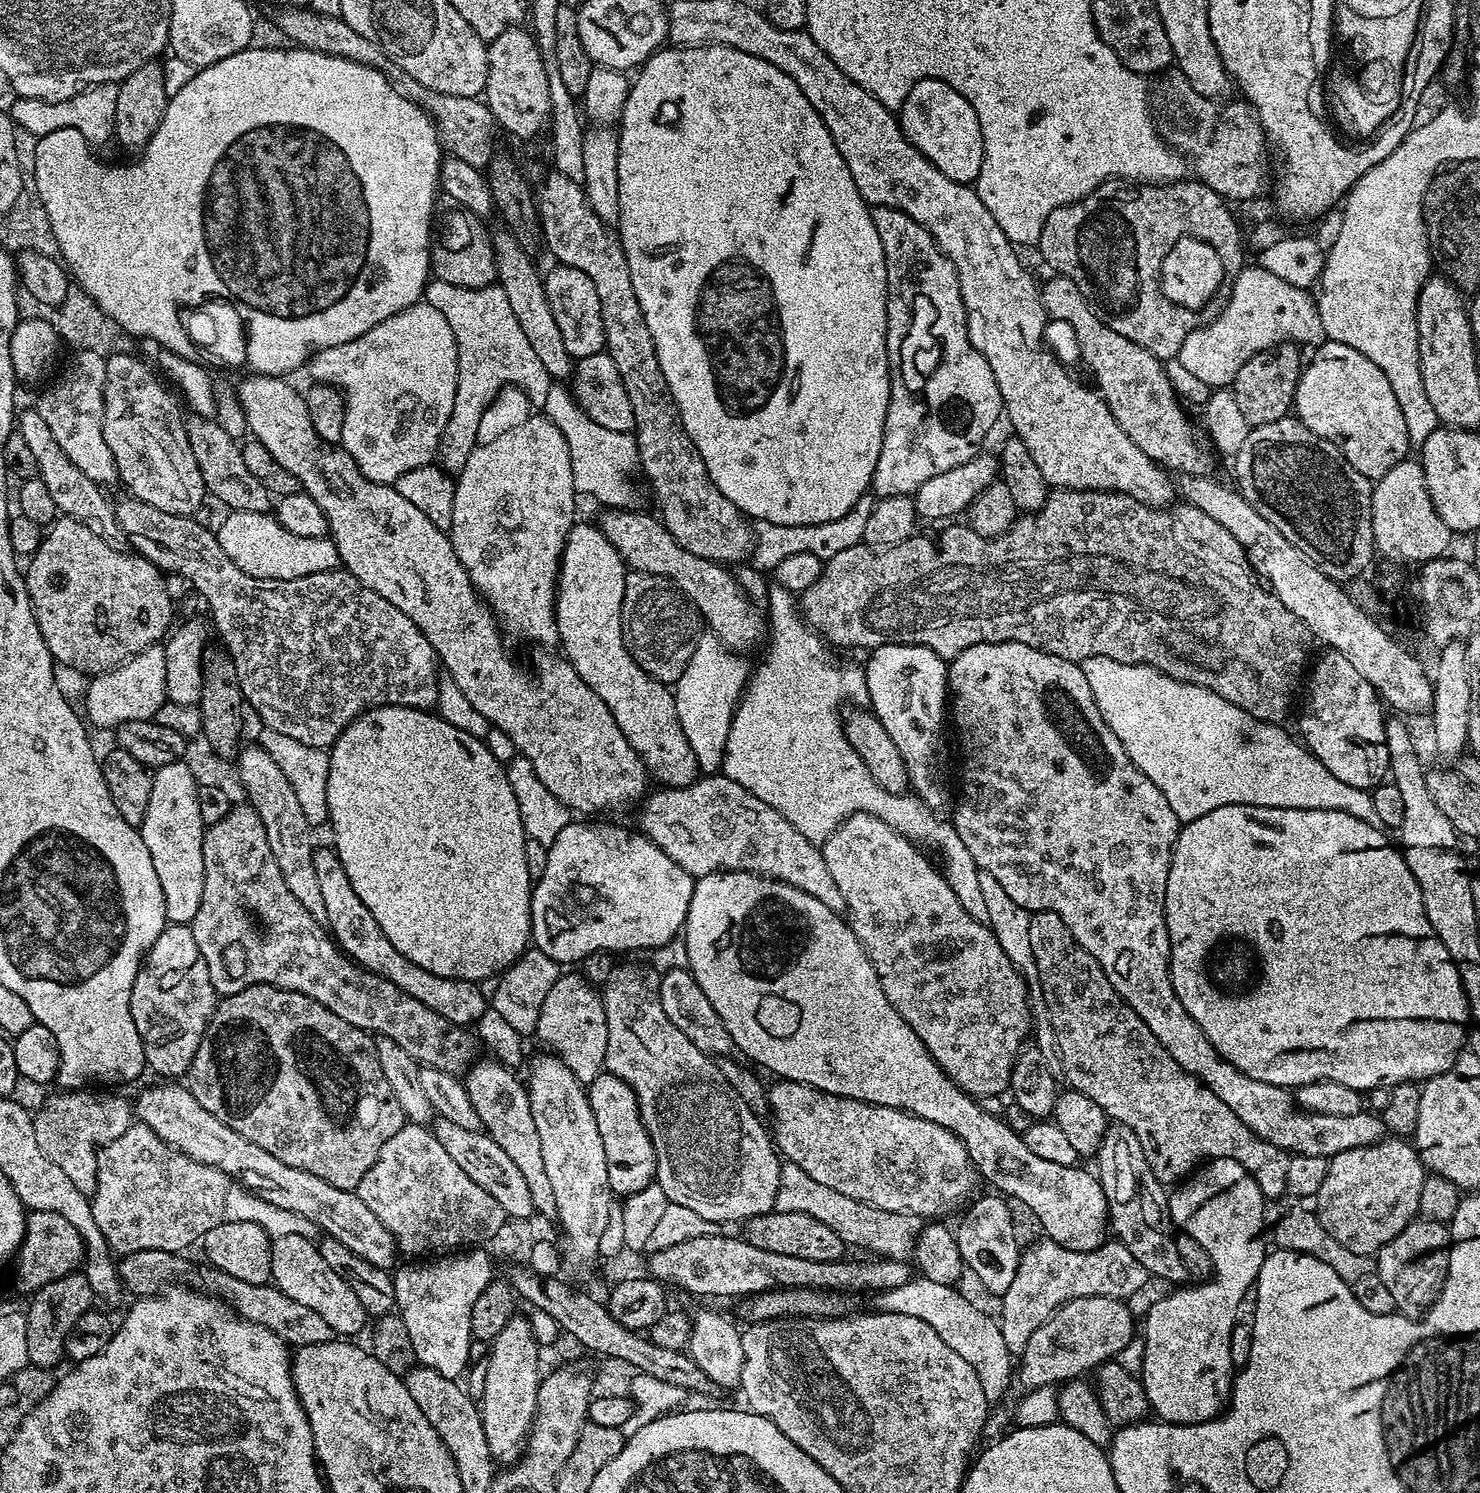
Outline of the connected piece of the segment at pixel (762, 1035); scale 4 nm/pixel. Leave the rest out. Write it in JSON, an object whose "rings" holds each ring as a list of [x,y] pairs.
{"rings":[[[715,872],[709,876],[699,877],[692,885],[692,897],[688,907],[688,917],[684,919],[682,939],[688,955],[687,969],[693,978],[702,986],[702,994],[710,998],[710,1006],[718,1010],[718,1018],[726,1022],[726,1030],[730,1030],[730,1038],[737,1049],[740,1048],[749,1056],[747,1059],[753,1065],[761,1064],[768,1072],[773,1072],[773,1077],[781,1080],[793,1080],[814,1086],[823,1092],[829,1092],[835,1096],[854,1098],[862,1102],[870,1102],[878,1106],[890,1106],[901,1108],[904,1112],[911,1112],[918,1118],[926,1118],[930,1122],[938,1122],[938,1126],[946,1126],[966,1146],[968,1157],[972,1160],[975,1169],[980,1162],[990,1162],[994,1156],[1000,1156],[1002,1152],[1022,1152],[1023,1135],[1017,1133],[1004,1120],[999,1120],[992,1112],[983,1108],[983,1103],[977,1102],[952,1081],[949,1076],[934,1062],[934,1058],[922,1046],[918,1034],[910,1030],[910,1026],[890,1006],[890,998],[882,990],[882,982],[878,982],[878,974],[854,930],[849,926],[847,919],[841,913],[830,910],[830,906],[822,906],[818,898],[798,890],[781,880],[772,880],[769,876],[759,876],[753,872]]]}

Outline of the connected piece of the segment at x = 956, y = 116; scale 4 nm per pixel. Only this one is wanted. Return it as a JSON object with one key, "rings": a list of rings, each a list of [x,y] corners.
{"rings":[[[941,80],[914,82],[914,86],[910,86],[910,94],[906,94],[906,102],[902,102],[902,106],[898,110],[898,119],[900,129],[904,131],[904,137],[930,163],[938,166],[938,170],[942,170],[942,174],[946,174],[946,178],[950,178],[959,184],[975,185],[984,161],[982,126],[978,126],[978,114],[974,114],[974,106],[970,106],[970,102],[966,102],[966,98],[962,98],[962,94],[958,94],[958,90],[954,90],[954,86],[950,86]]]}

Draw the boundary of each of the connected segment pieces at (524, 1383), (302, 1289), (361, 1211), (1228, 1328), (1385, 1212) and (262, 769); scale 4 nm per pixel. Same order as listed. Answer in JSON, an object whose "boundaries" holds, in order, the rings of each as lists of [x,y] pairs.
{"boundaries":[[[[520,1315],[509,1316],[506,1326],[502,1326],[502,1331],[490,1342],[486,1352],[486,1390],[478,1397],[486,1446],[495,1463],[500,1466],[515,1464],[525,1452],[542,1379],[541,1345],[537,1344],[532,1333],[531,1319],[527,1315]]],[[[282,1234],[271,1237],[270,1254],[271,1283],[286,1298],[294,1298],[302,1306],[314,1310],[330,1326],[330,1330],[340,1338],[356,1338],[356,1335],[369,1323],[368,1311],[358,1302],[358,1294],[334,1270],[330,1270],[326,1258],[322,1258],[320,1246],[316,1240],[302,1238],[302,1234]]],[[[183,1083],[161,1084],[164,1084],[161,1088],[148,1088],[137,1100],[134,1100],[134,1116],[139,1123],[150,1126],[150,1130],[154,1130],[179,1152],[185,1152],[187,1156],[194,1158],[194,1162],[222,1170],[227,1174],[229,1181],[235,1182],[241,1188],[247,1188],[258,1198],[262,1198],[262,1202],[270,1202],[270,1206],[279,1206],[282,1210],[290,1210],[293,1214],[302,1214],[302,1218],[309,1220],[324,1236],[342,1242],[342,1246],[358,1254],[358,1258],[366,1258],[366,1262],[379,1268],[392,1270],[397,1267],[398,1249],[390,1230],[386,1230],[386,1226],[378,1222],[378,1217],[370,1211],[370,1206],[366,1206],[366,1202],[362,1202],[362,1198],[358,1198],[355,1191],[347,1192],[338,1186],[330,1186],[330,1182],[322,1182],[322,1178],[314,1178],[314,1174],[306,1174],[306,1170],[294,1170],[294,1166],[286,1166],[286,1162],[278,1162],[274,1154],[266,1154],[262,1146],[254,1146],[254,1142],[242,1138],[238,1130],[230,1130],[226,1122],[218,1122],[218,1118],[214,1118],[210,1110],[198,1106],[198,1098],[194,1098],[194,1094],[189,1092]]],[[[1234,1158],[1207,1161],[1168,1192],[1168,1215],[1173,1225],[1181,1233],[1184,1231],[1188,1236],[1196,1236],[1197,1242],[1208,1251],[1209,1262],[1216,1267],[1216,1277],[1205,1284],[1189,1283],[1187,1286],[1173,1287],[1169,1296],[1149,1306],[1144,1324],[1142,1320],[1144,1361],[1138,1367],[1138,1375],[1144,1383],[1149,1409],[1157,1412],[1163,1423],[1197,1424],[1213,1420],[1224,1411],[1231,1397],[1234,1379],[1232,1331],[1236,1328],[1240,1303],[1247,1296],[1249,1299],[1266,1255],[1264,1240],[1260,1237],[1266,1232],[1264,1204],[1266,1198],[1262,1190],[1258,1190],[1258,1182],[1254,1182],[1246,1166],[1234,1162]]],[[[1385,1138],[1376,1144],[1358,1146],[1358,1150],[1342,1150],[1342,1154],[1329,1159],[1322,1190],[1318,1190],[1314,1197],[1314,1211],[1322,1226],[1326,1226],[1326,1231],[1337,1242],[1342,1242],[1346,1250],[1375,1257],[1382,1250],[1382,1246],[1390,1242],[1390,1238],[1398,1235],[1411,1220],[1417,1219],[1425,1175],[1426,1169],[1420,1160],[1420,1153],[1404,1138]]],[[[259,746],[241,747],[240,755],[234,761],[236,772],[240,775],[240,784],[244,787],[247,803],[262,818],[262,826],[266,826],[266,842],[270,842],[270,854],[274,854],[274,862],[278,862],[278,870],[282,870],[282,878],[289,888],[290,894],[310,910],[310,914],[319,924],[327,925],[326,906],[322,899],[317,874],[314,871],[314,854],[317,845],[312,844],[314,826],[306,822],[306,814],[302,814],[302,805],[298,802],[286,774],[276,765],[274,758],[266,754]]]]}

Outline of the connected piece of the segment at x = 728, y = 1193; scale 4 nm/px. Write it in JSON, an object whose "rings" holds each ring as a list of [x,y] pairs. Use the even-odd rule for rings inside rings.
{"rings":[[[648,962],[620,964],[609,974],[608,981],[605,982],[604,988],[602,987],[602,999],[606,1010],[606,1030],[608,1031],[604,1068],[614,1073],[618,1078],[625,1080],[634,1090],[636,1101],[640,1107],[640,1117],[654,1146],[654,1154],[656,1155],[655,1183],[657,1185],[660,1183],[660,1188],[664,1191],[665,1201],[668,1204],[686,1206],[687,1209],[694,1210],[702,1218],[719,1226],[724,1226],[727,1220],[743,1222],[752,1216],[761,1216],[771,1212],[776,1207],[782,1163],[773,1137],[765,1125],[765,1129],[760,1125],[763,1124],[761,1117],[755,1116],[750,1110],[750,1106],[746,1106],[746,1102],[742,1102],[742,1098],[736,1093],[734,1086],[730,1086],[730,1082],[726,1082],[726,1078],[722,1078],[722,1070],[718,1070],[716,1060],[707,1056],[702,1050],[698,1050],[698,1046],[694,1046],[694,1042],[690,1042],[690,1038],[686,1038],[686,1034],[682,1034],[682,1030],[678,1030],[678,1026],[674,1026],[674,1022],[670,1022],[670,1018],[666,1018],[666,1010],[662,1010],[662,998],[660,997],[660,977],[661,973],[657,972]]]}

